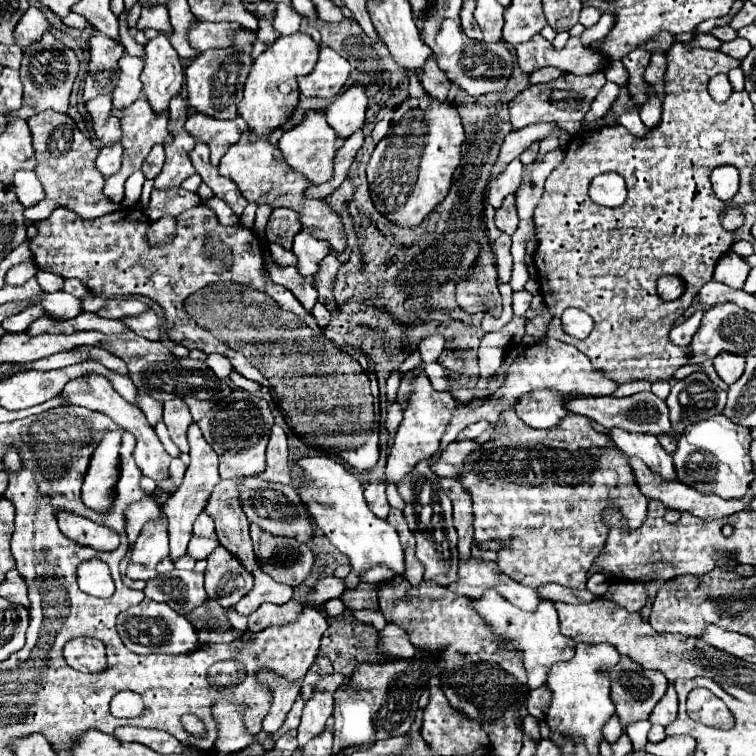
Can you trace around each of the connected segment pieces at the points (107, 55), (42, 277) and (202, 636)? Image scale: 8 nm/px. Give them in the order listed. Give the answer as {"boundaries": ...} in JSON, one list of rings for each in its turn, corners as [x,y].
{"boundaries":[[[[93,35],[89,39],[89,73],[85,81],[85,103],[95,99],[95,95],[111,95],[117,79],[119,79],[119,65],[117,61],[123,55],[123,47],[105,35]]],[[[38,270],[37,281],[45,292],[56,292],[63,289],[64,279],[53,273]]],[[[197,629],[199,641],[201,643],[229,643],[235,639],[235,631],[207,631],[207,629]]]]}

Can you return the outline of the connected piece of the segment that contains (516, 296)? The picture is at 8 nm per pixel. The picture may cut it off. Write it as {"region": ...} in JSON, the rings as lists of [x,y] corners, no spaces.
{"region":[[[519,291],[519,293],[513,293],[513,311],[517,315],[525,315],[525,311],[529,309],[531,305],[531,295],[527,291]]]}

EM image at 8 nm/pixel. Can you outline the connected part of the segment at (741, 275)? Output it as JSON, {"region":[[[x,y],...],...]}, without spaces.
{"region":[[[729,251],[729,253],[725,253],[725,255],[719,259],[719,263],[717,263],[717,267],[715,267],[713,279],[719,281],[719,283],[729,285],[731,289],[743,289],[743,283],[745,283],[745,279],[747,279],[749,271],[751,271],[749,263],[747,263],[741,255]]]}

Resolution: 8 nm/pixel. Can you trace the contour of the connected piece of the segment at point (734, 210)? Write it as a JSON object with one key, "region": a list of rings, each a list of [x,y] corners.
{"region":[[[731,207],[731,209],[725,211],[721,223],[723,223],[723,227],[727,231],[735,231],[735,229],[739,229],[745,223],[745,217],[743,217],[743,213],[741,213],[739,207]]]}

